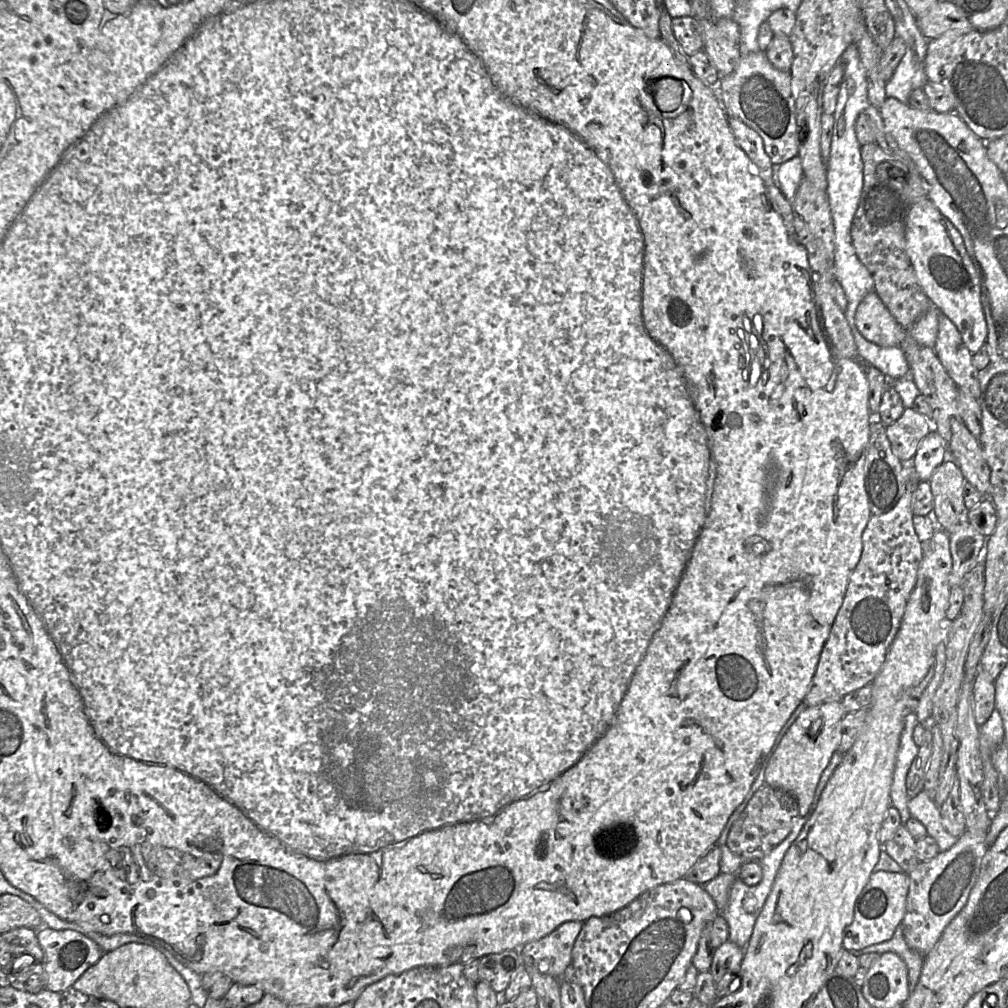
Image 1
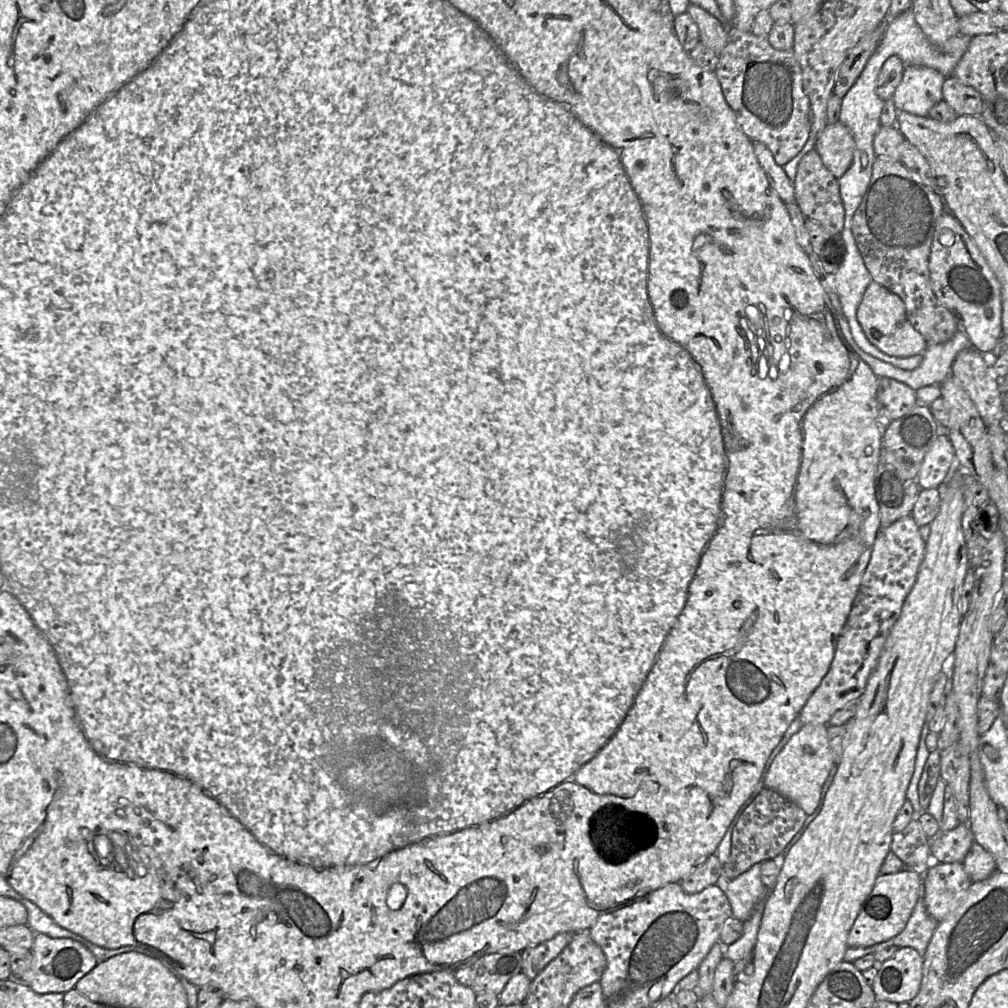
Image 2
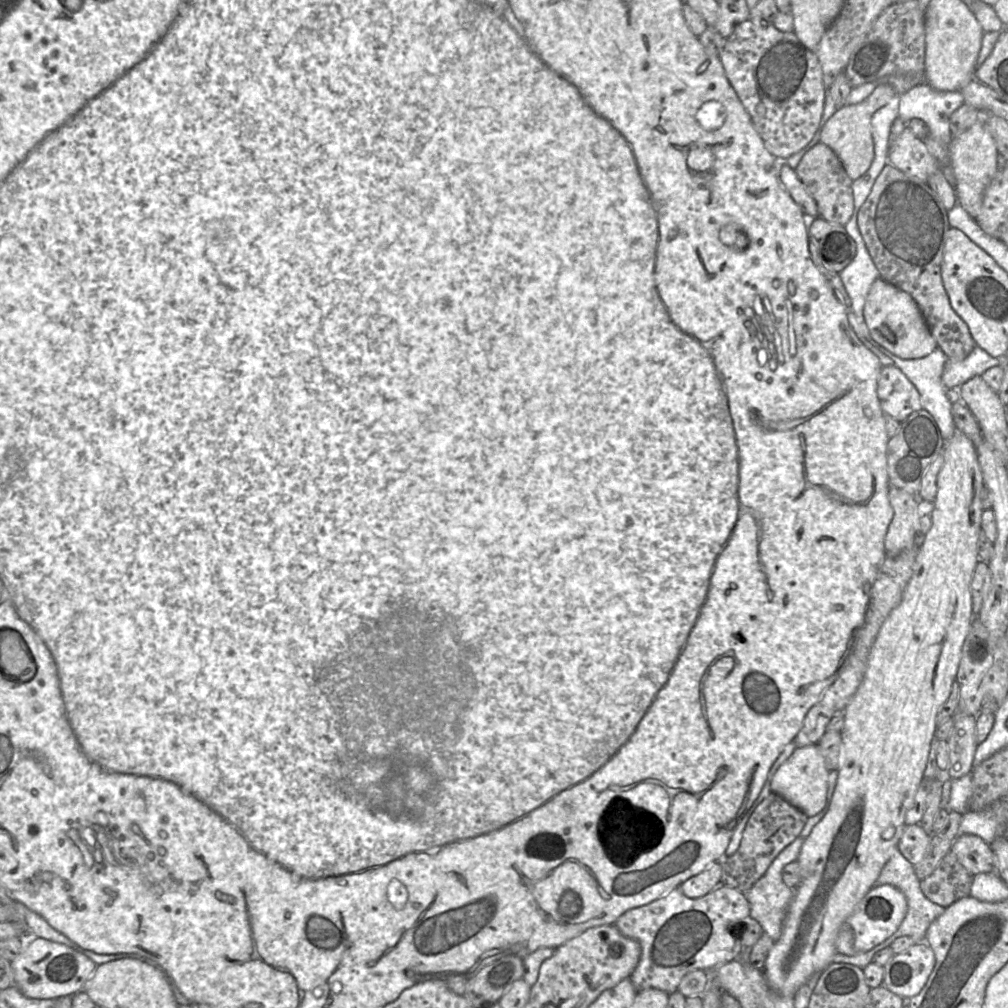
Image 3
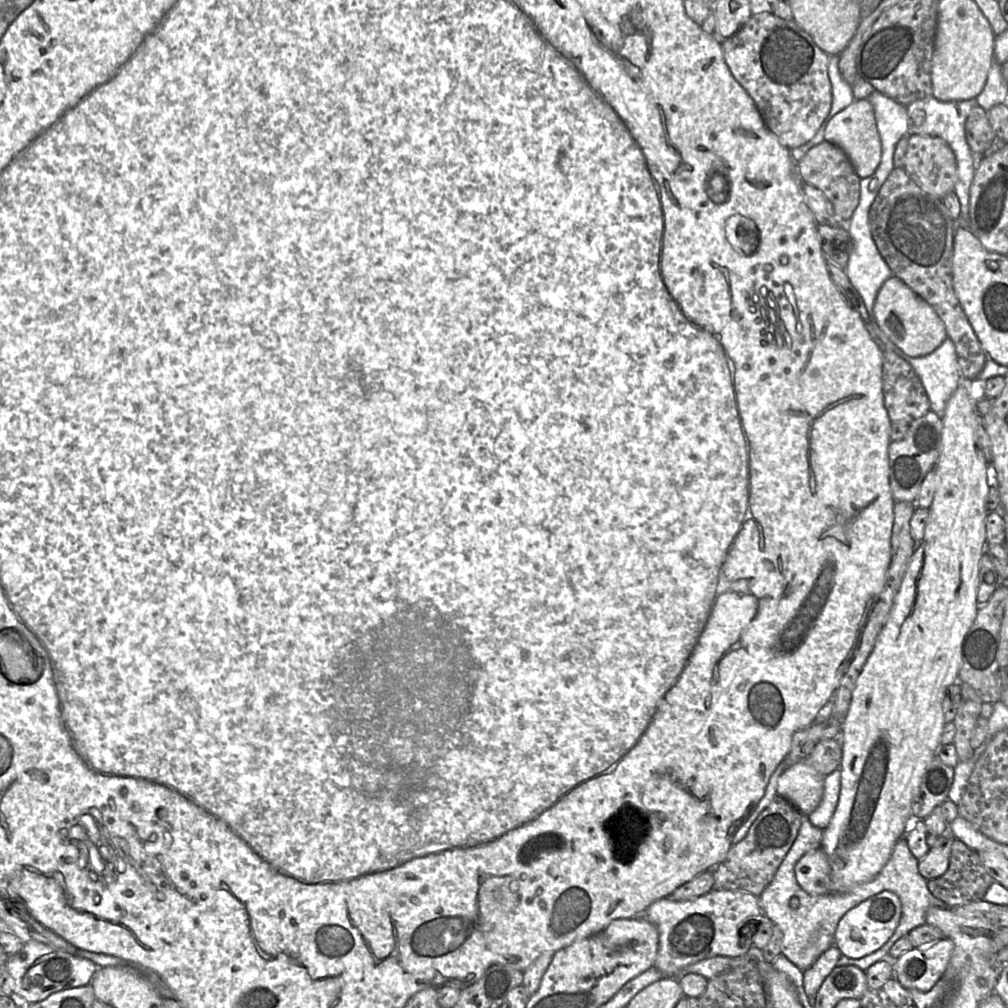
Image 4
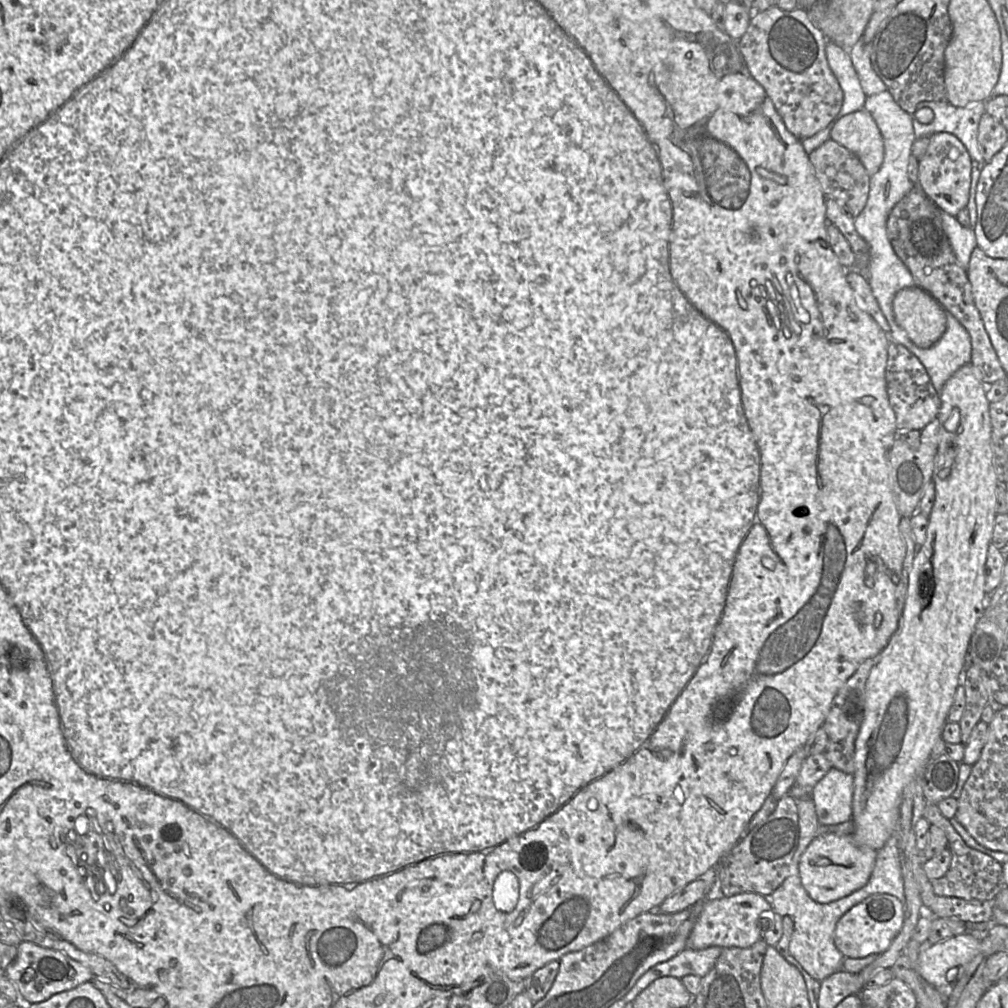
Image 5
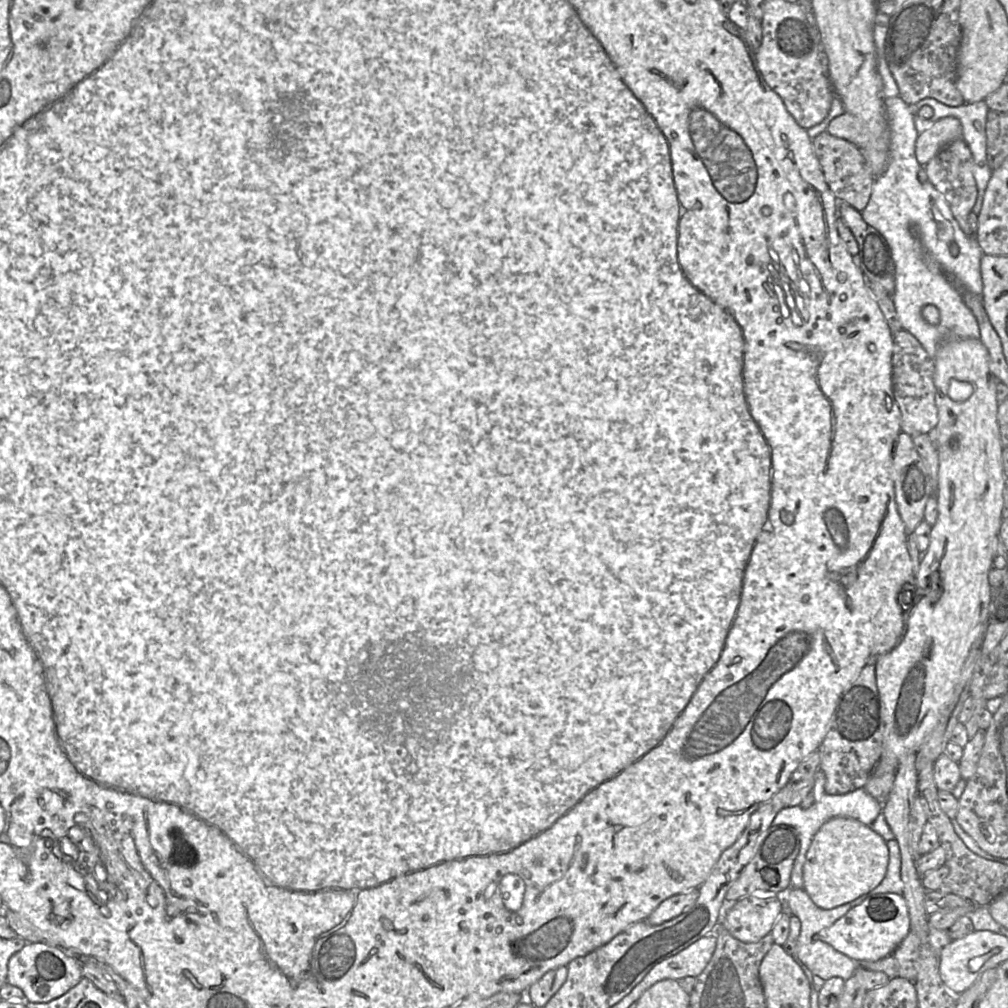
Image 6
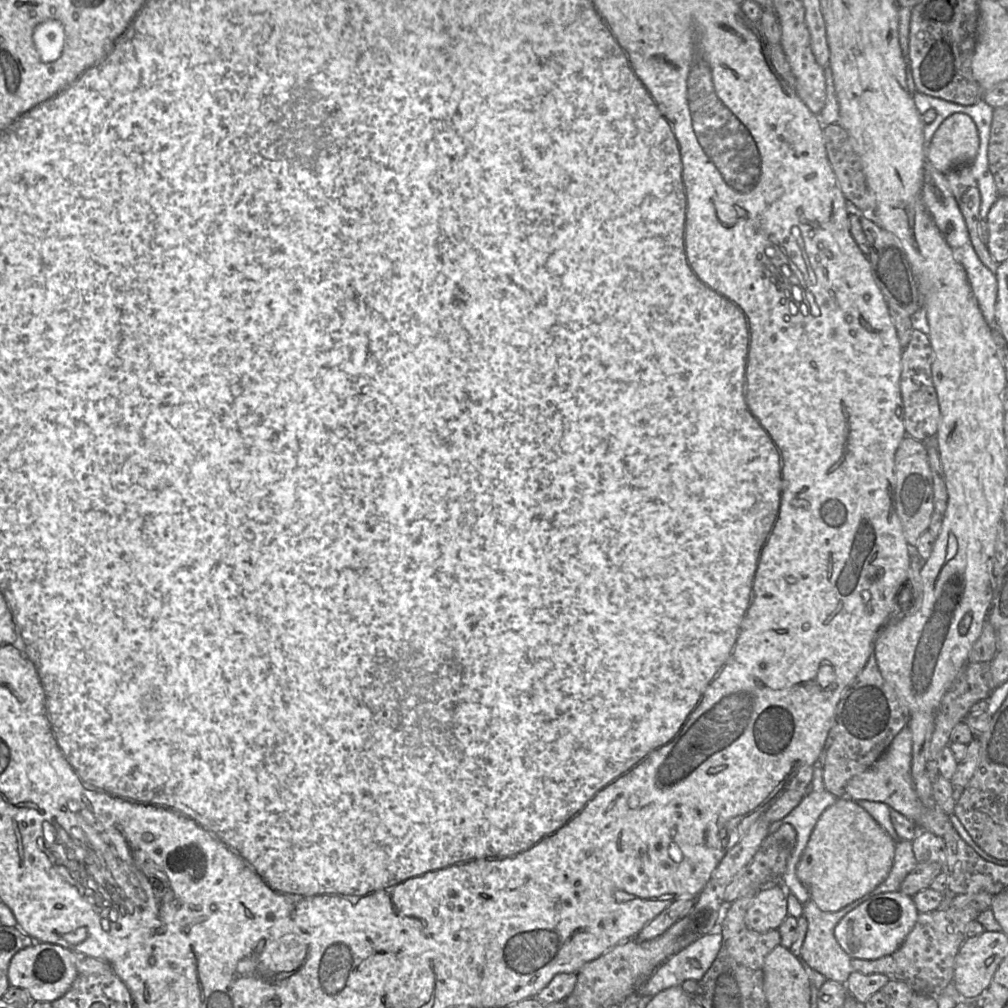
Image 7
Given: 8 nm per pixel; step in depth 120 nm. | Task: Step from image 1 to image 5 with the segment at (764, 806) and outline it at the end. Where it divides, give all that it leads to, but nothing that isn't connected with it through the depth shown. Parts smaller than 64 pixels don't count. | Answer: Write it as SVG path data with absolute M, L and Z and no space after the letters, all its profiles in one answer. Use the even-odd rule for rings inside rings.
M790 794L777 801L775 810L745 836L721 859L716 869L718 892L725 897L742 893L770 895L789 874L799 842L797 800Z

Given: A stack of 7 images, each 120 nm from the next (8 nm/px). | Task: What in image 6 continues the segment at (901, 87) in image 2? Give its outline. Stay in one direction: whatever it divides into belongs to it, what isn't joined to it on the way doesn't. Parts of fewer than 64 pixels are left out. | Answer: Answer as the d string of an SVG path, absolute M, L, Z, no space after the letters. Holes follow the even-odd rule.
M924 98L919 102L909 105L910 111L914 115L914 122L916 130L919 134L922 134L924 131L930 129L938 120L952 116L957 118L961 122L962 126L962 139L969 146L969 149L973 155L974 160L974 177L977 186L977 200L972 208L972 213L979 216L982 209L984 194L988 185L988 182L991 178L992 170L988 166L987 162L987 152L986 152L986 118L989 108L987 107L984 101L978 101L974 103L966 104L964 103L961 106L950 107L947 106L934 98ZM923 106L930 106L934 110L934 115L930 119L920 118L918 113Z

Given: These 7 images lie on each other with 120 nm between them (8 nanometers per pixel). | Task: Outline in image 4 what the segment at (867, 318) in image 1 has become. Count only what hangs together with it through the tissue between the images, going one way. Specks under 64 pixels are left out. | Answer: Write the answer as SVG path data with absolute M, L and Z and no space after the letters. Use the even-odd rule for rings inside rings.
M895 276L887 279L879 289L873 315L882 333L909 357L926 356L947 338L945 325L933 307Z

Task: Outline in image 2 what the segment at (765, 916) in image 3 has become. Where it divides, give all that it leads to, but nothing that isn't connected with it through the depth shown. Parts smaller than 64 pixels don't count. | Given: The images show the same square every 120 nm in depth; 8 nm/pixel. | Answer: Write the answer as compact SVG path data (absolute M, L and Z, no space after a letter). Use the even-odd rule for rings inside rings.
M757 863L746 872L734 879L724 875L715 883L726 894L732 909L733 917L746 921L758 902L765 901L770 890L763 884L760 877L761 863Z

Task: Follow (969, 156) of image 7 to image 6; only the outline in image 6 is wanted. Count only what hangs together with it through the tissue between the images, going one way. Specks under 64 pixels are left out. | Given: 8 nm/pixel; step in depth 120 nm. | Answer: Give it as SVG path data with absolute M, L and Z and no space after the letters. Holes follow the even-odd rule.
M952 116L938 120L930 129L918 135L916 158L925 166L945 145L956 139L962 139L961 122Z

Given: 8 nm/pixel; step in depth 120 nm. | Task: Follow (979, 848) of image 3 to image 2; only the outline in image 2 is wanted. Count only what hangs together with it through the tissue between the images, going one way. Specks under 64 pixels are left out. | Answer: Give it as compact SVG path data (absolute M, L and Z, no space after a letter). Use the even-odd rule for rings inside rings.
M968 822L959 824L950 831L941 833L939 830L930 839L931 858L940 863L963 863L974 843L973 832Z

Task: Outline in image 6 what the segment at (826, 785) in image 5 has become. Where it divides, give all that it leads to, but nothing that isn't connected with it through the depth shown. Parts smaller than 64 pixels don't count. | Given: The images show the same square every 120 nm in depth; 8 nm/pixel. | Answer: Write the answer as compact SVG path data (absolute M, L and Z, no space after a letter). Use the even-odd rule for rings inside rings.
M817 770L814 778L815 784L812 789L812 793L814 794L814 803L812 806L808 809L803 809L800 805L784 807L777 813L772 821L772 825L786 824L792 826L798 832L800 848L794 861L790 878L790 887L794 889L804 888L802 869L805 862L805 856L813 836L825 822L835 817L846 817L854 818L869 826L875 821L882 811L883 803L873 798L864 787L858 788L846 794L831 795L825 791L825 774L823 771Z

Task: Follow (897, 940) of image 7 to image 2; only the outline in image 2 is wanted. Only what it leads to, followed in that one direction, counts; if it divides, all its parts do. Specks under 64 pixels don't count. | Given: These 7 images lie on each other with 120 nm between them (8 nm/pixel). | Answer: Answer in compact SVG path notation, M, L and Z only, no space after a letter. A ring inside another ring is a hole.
M910 869L879 874L848 933L848 947L870 947L898 935L905 928L918 899L922 897L922 876Z

